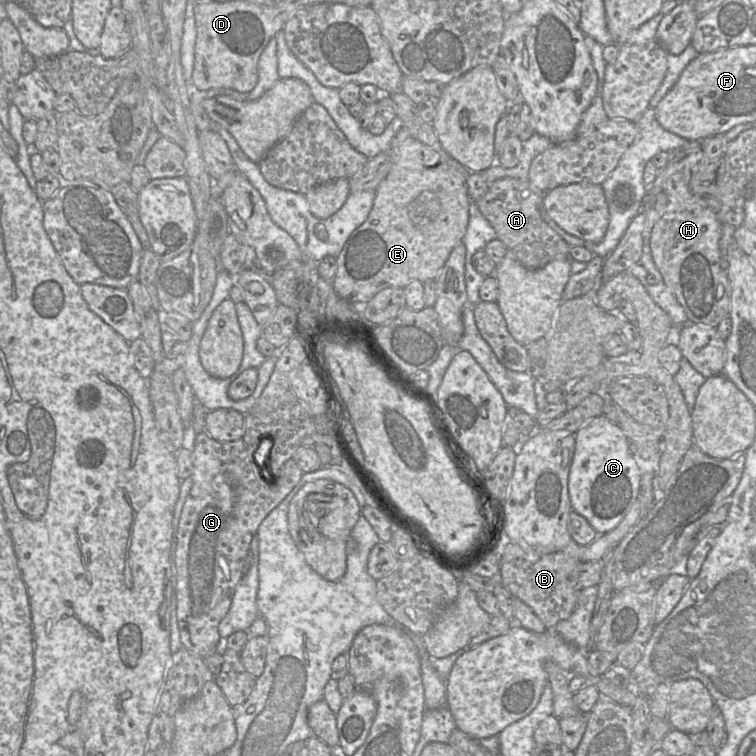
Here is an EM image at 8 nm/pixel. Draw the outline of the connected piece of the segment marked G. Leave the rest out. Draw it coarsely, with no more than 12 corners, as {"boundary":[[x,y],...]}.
{"boundary":[[206,431],[177,531],[182,647],[222,650],[219,623],[253,537],[302,478],[263,474],[242,439]]}

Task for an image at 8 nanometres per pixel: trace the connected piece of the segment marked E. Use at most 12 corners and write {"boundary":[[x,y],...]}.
{"boundary":[[398,130],[337,256],[352,304],[435,280],[462,242],[466,170]]}

